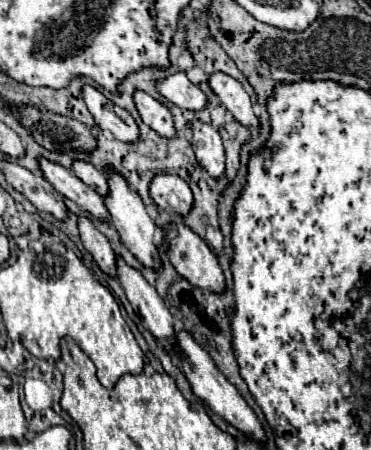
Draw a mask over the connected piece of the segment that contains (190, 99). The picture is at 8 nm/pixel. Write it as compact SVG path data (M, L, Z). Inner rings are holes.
M176 72L162 78L160 82L156 82L156 90L160 90L160 94L172 104L186 110L202 110L208 104L204 92L194 86L184 72Z

